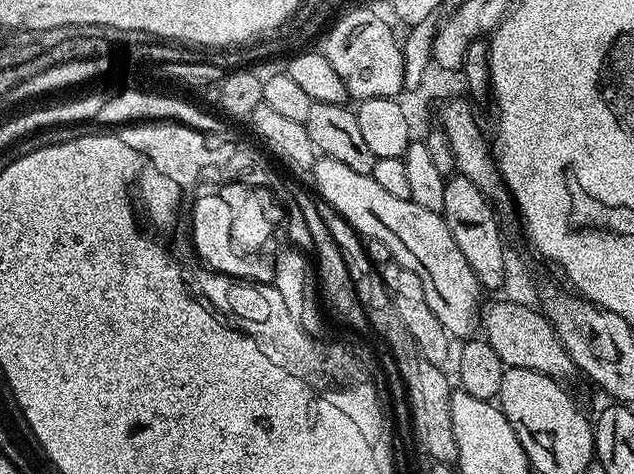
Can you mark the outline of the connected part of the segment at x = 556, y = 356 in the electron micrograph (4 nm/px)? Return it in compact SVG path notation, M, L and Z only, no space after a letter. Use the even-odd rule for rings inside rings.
M505 300L488 302L480 310L480 330L481 333L486 333L483 334L485 341L490 343L492 352L496 352L496 356L500 356L503 366L532 368L532 372L540 372L561 383L565 383L566 378L576 374L572 356L568 356L560 336L556 336L552 324L546 319L541 309L524 307L523 304Z

